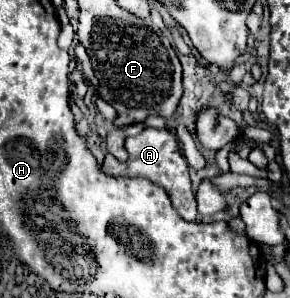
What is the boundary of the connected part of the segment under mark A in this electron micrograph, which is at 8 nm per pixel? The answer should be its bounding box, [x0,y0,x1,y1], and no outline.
[101,128,197,220]

